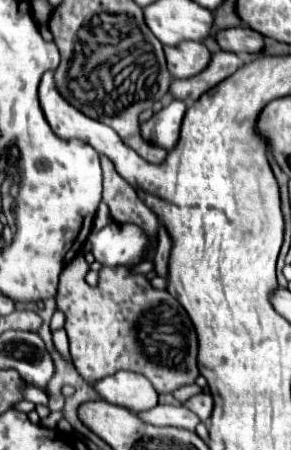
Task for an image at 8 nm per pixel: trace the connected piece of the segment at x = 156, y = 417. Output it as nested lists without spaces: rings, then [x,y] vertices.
[[[158,404],[156,408],[152,408],[148,412],[140,412],[138,416],[154,426],[174,426],[174,428],[184,428],[184,430],[192,430],[192,432],[200,424],[200,418],[194,416],[194,412],[190,412],[184,406]]]

